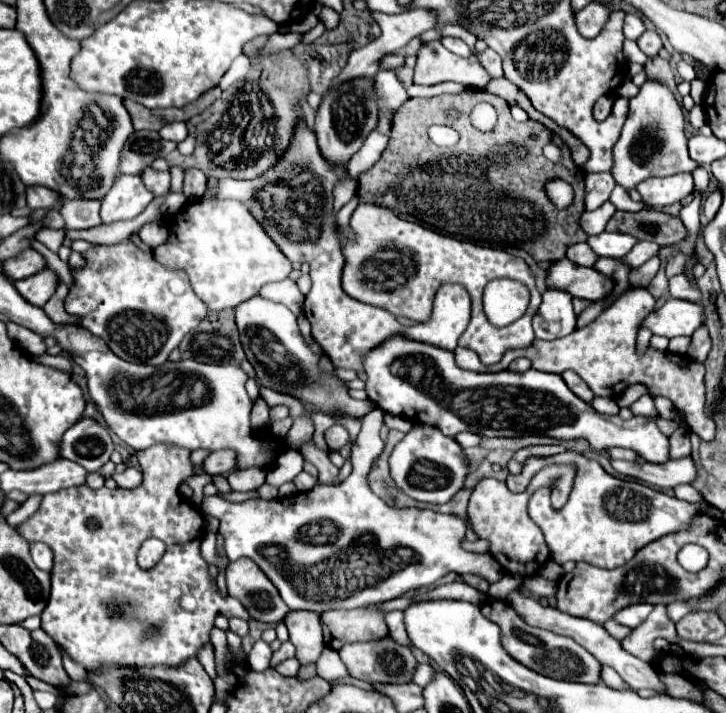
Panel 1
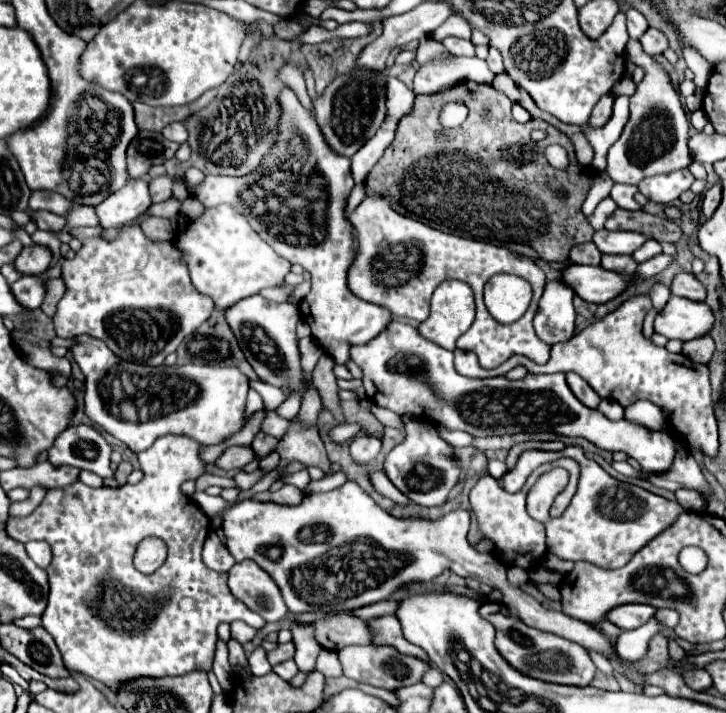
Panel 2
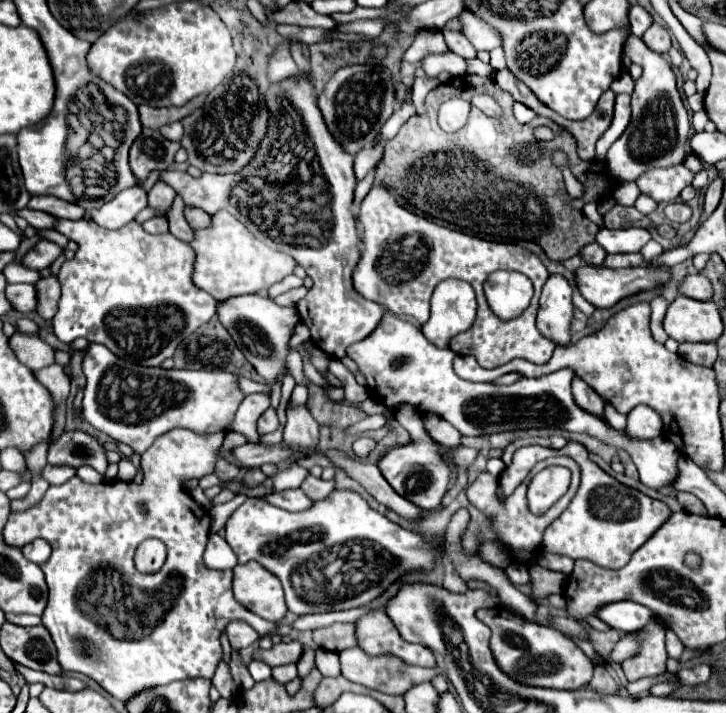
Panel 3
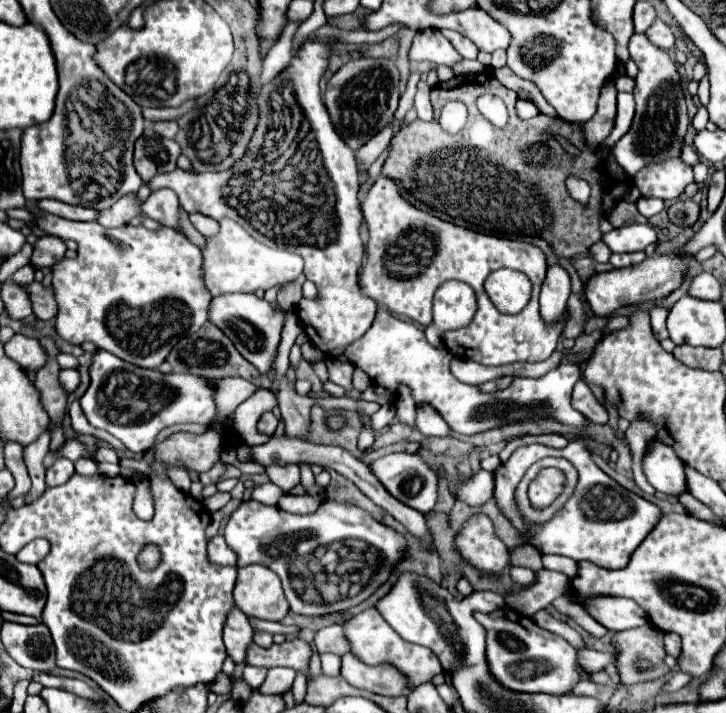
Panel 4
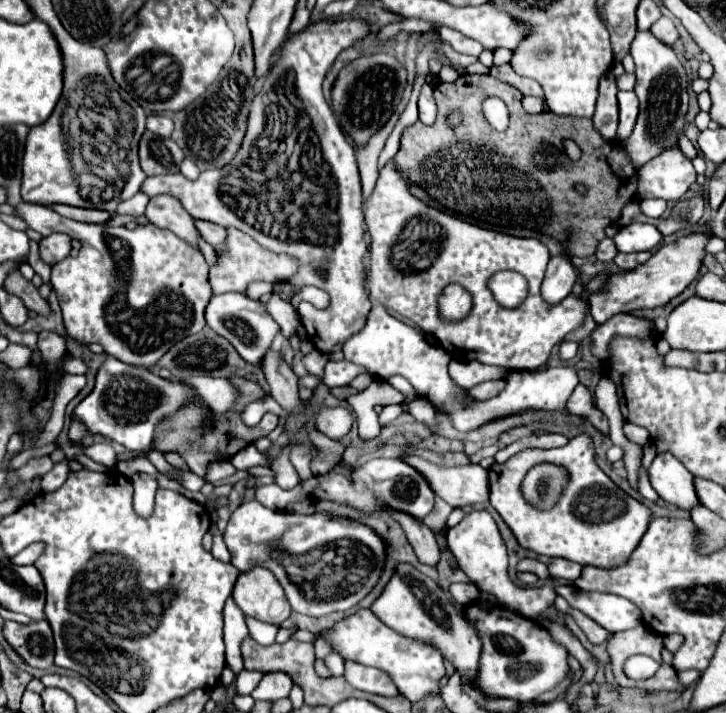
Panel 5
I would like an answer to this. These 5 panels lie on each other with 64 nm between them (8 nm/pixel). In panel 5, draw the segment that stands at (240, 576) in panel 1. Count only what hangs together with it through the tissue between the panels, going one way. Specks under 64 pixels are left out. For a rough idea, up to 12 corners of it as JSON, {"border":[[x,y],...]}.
{"border":[[262,566],[238,576],[232,598],[246,616],[280,626],[292,612]]}

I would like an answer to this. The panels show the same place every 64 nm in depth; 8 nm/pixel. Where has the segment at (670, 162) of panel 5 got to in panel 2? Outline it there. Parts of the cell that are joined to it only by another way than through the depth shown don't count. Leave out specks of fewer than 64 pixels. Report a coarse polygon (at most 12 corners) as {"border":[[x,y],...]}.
{"border":[[688,170],[644,178],[638,184],[648,200],[668,204],[690,190]]}

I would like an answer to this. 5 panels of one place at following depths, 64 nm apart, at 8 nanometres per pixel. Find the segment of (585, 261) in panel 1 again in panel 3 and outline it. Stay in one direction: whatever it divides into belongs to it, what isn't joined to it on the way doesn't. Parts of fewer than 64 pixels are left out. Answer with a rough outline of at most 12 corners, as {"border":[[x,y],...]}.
{"border":[[600,244],[584,246],[578,252],[592,266],[602,266],[606,252]]}

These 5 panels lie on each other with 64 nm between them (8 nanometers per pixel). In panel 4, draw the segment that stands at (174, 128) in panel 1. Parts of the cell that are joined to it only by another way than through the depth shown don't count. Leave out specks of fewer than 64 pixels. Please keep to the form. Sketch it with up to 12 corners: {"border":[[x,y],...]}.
{"border":[[156,122],[154,130],[164,138],[176,138],[178,124]]}

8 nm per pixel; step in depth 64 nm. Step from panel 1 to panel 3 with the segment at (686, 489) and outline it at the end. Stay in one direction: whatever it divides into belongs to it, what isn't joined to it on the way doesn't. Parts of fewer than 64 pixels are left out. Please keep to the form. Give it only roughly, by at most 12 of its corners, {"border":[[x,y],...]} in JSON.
{"border":[[678,492],[678,502],[690,514],[706,516],[700,498]]}

